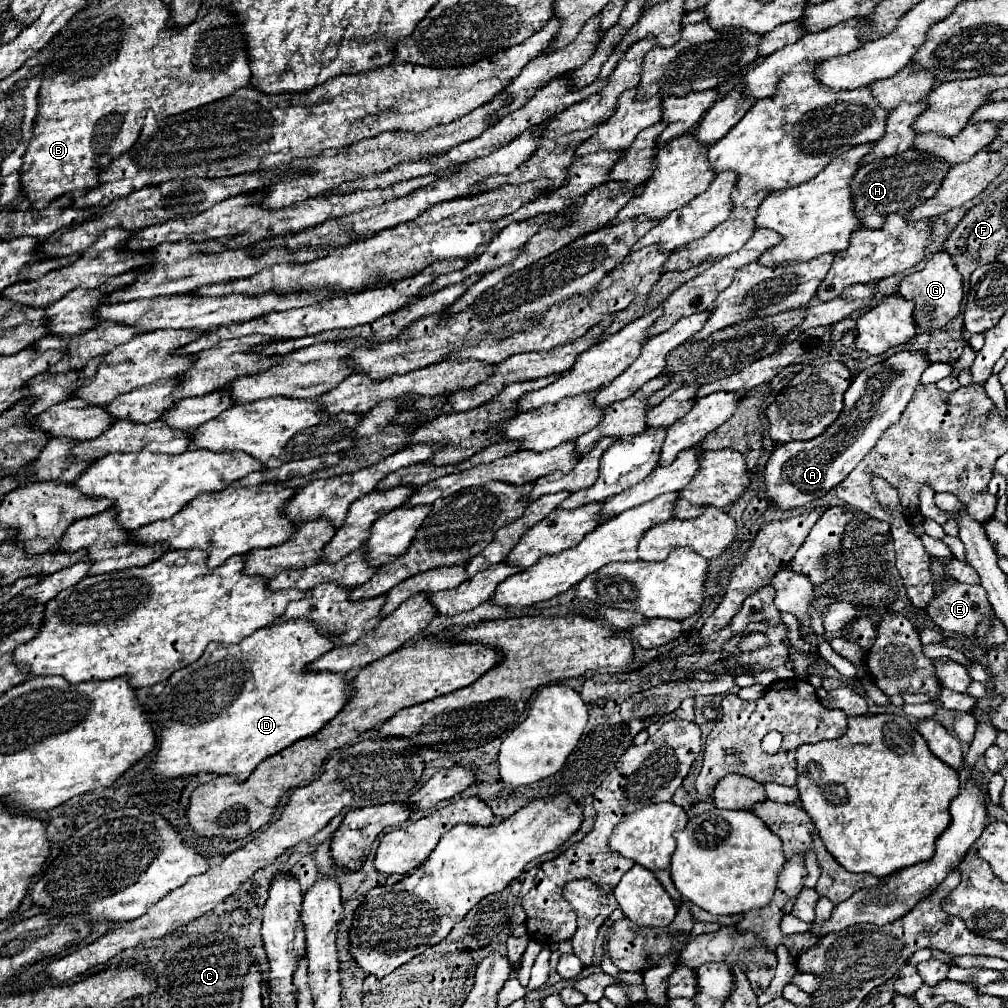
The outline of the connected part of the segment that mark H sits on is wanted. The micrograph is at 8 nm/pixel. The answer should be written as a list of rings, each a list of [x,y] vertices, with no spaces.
[[[909,148],[907,152],[889,156],[885,160],[863,164],[851,182],[851,192],[855,208],[861,216],[861,224],[869,228],[881,228],[889,214],[907,214],[917,204],[923,204],[929,200],[929,196],[935,196],[949,168],[949,162],[937,160],[937,156],[929,156],[929,152],[921,152],[917,148]]]

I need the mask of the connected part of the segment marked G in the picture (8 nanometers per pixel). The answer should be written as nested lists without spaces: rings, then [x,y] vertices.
[[[937,252],[925,264],[923,270],[917,270],[911,276],[905,276],[901,280],[899,294],[903,298],[915,302],[913,318],[915,318],[915,324],[921,328],[921,332],[941,330],[959,314],[961,300],[963,300],[963,278],[957,272],[957,268],[953,266],[949,254],[947,252]]]

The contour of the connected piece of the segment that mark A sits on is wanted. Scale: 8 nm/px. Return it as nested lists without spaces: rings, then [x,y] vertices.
[[[919,352],[893,354],[885,362],[875,364],[853,378],[849,390],[845,392],[841,416],[821,436],[777,446],[763,470],[767,496],[777,504],[777,508],[787,510],[809,506],[815,498],[825,496],[831,488],[845,480],[863,456],[873,450],[873,444],[877,444],[885,428],[893,426],[901,418],[901,412],[911,402],[915,386],[927,366],[929,362]]]

